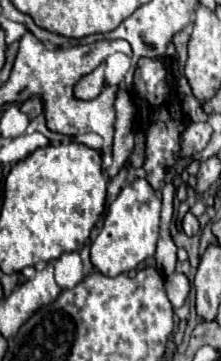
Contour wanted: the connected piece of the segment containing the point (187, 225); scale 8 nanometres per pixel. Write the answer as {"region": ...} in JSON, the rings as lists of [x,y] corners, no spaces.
{"region":[[[188,212],[186,216],[184,216],[184,232],[188,234],[188,236],[194,236],[194,234],[200,234],[200,222],[198,222],[198,218],[192,214],[192,212]]]}

